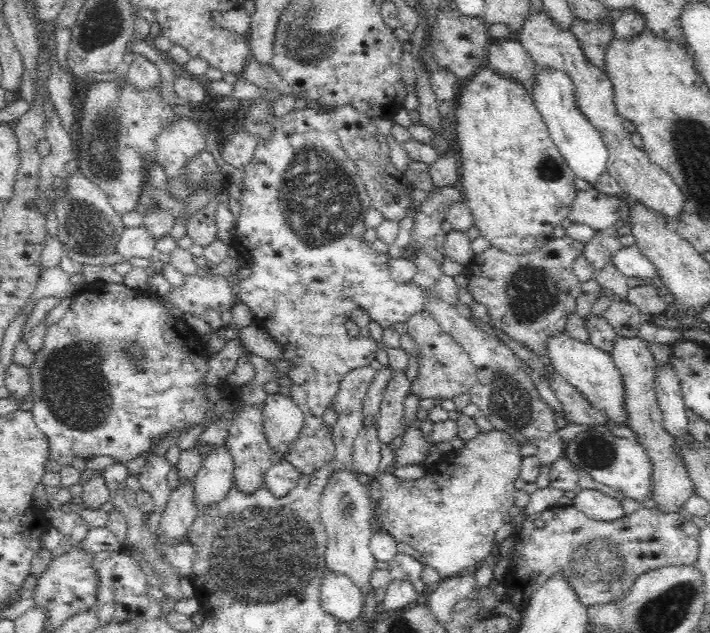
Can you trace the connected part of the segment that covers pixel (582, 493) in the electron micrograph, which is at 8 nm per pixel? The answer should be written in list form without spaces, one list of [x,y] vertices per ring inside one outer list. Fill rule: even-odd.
[[[595,489],[576,490],[576,495],[569,503],[580,509],[587,517],[600,523],[610,523],[624,516],[624,510],[618,499]]]

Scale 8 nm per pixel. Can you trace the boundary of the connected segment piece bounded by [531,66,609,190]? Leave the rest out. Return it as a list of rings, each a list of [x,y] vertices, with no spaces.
[[[535,68],[535,87],[531,97],[540,111],[543,121],[549,130],[549,136],[559,150],[559,154],[567,162],[575,177],[592,185],[598,190],[601,175],[606,172],[609,154],[603,144],[600,133],[592,123],[576,108],[574,85],[572,80],[562,71],[548,71],[548,68]]]

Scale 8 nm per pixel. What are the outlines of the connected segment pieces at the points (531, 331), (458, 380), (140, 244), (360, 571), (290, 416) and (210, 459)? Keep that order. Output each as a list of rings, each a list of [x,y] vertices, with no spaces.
[[[567,234],[561,238],[550,239],[541,249],[526,253],[524,255],[510,255],[504,251],[490,247],[486,251],[473,255],[471,262],[465,267],[465,277],[468,279],[466,291],[474,299],[474,303],[481,304],[488,313],[488,322],[494,327],[500,329],[514,340],[520,346],[529,349],[534,355],[540,358],[544,365],[544,379],[556,398],[562,403],[562,410],[566,414],[570,424],[594,425],[605,424],[607,418],[604,413],[594,409],[588,399],[566,382],[553,370],[549,356],[547,355],[547,340],[552,336],[560,335],[565,332],[566,319],[575,312],[575,306],[578,298],[582,296],[581,283],[573,272],[573,262],[583,254],[585,243],[578,242]]]
[[[422,310],[407,320],[407,333],[418,347],[417,376],[411,382],[408,394],[418,398],[442,400],[454,398],[458,394],[468,393],[477,383],[477,368],[470,355],[432,318],[430,313]]]
[[[143,226],[125,228],[115,246],[115,252],[122,261],[129,262],[131,258],[149,258],[155,255],[156,241]]]
[[[338,468],[332,470],[331,476],[328,476],[319,506],[321,521],[327,532],[327,567],[336,574],[348,575],[362,588],[368,584],[371,572],[379,566],[369,549],[373,535],[370,518],[375,516],[374,503],[369,495],[368,486],[356,479],[354,471]]]
[[[279,392],[266,394],[263,403],[263,432],[269,446],[275,452],[286,455],[288,446],[294,443],[303,428],[304,413],[291,396],[284,396]]]
[[[223,444],[216,446],[214,450],[210,450],[203,458],[203,465],[193,478],[193,500],[197,504],[197,508],[204,508],[223,500],[224,496],[233,484],[233,459],[227,448]]]

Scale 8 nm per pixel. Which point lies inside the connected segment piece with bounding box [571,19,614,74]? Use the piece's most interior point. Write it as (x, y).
(594, 38)

